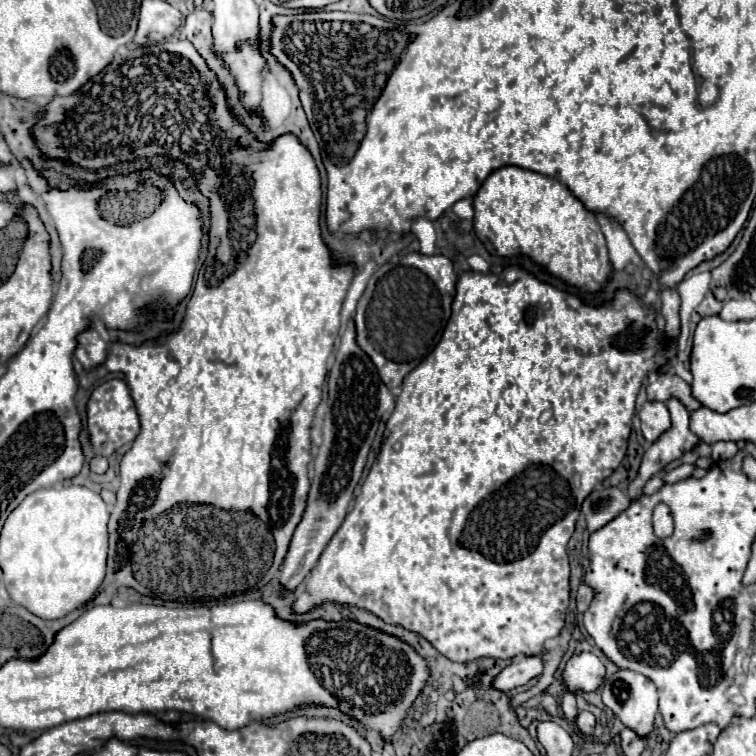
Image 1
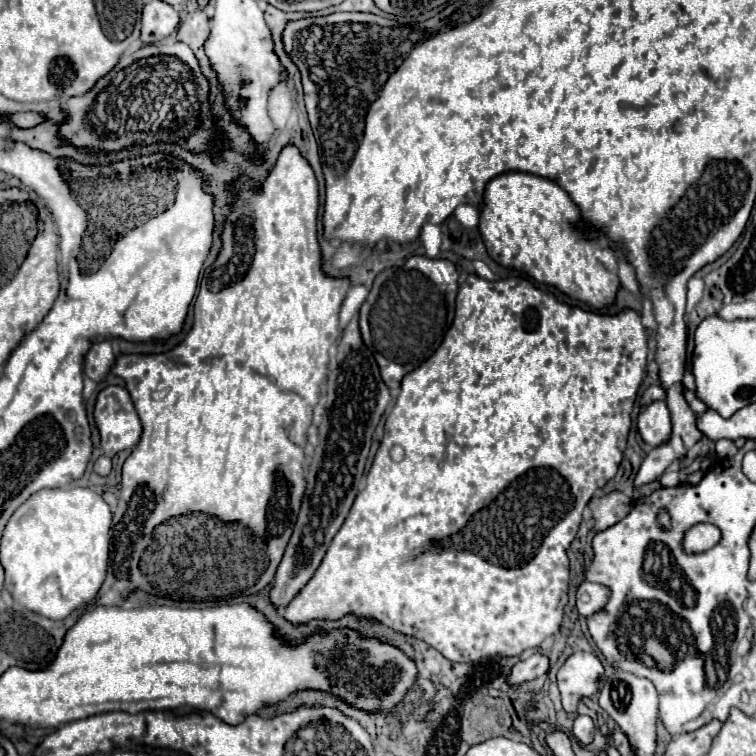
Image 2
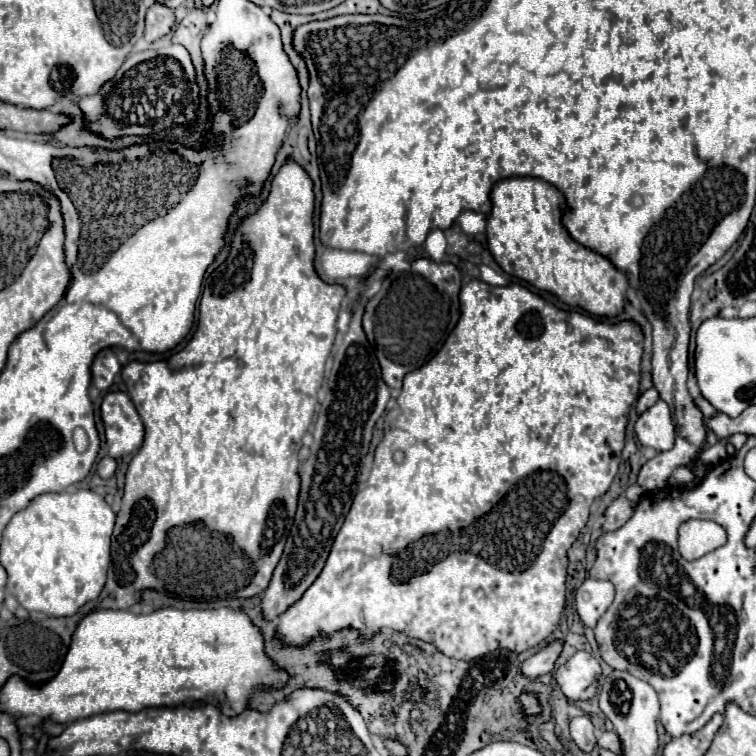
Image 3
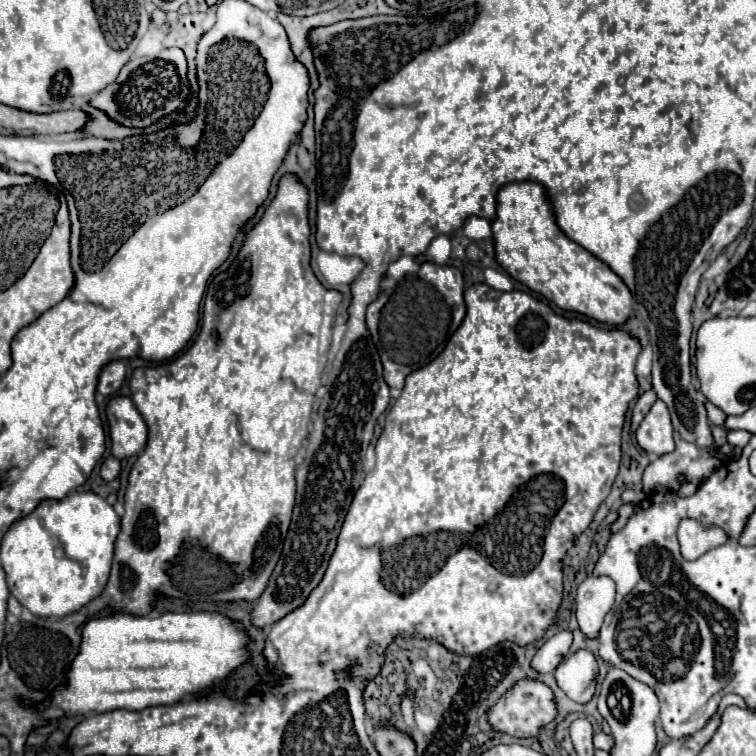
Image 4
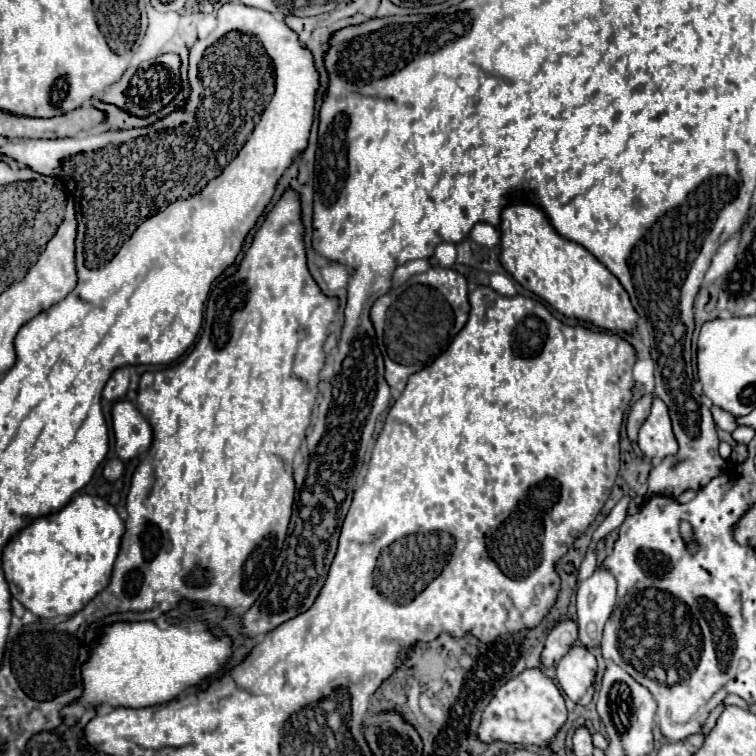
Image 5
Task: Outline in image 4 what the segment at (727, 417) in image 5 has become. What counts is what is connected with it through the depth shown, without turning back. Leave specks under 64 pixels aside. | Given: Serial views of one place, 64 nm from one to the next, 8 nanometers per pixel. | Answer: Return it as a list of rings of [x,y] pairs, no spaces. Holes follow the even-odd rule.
[[[706,402],[704,406],[706,406],[706,412],[708,412],[708,422],[714,424],[714,426],[722,426],[726,414],[720,408],[716,408],[714,404],[710,404],[710,402]]]

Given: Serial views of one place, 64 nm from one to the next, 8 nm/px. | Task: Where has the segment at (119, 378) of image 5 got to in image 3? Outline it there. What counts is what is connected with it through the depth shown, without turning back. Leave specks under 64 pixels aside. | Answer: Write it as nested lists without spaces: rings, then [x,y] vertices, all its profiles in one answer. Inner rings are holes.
[[[104,348],[104,352],[98,352],[96,354],[96,360],[92,362],[92,384],[106,392],[110,386],[112,386],[112,380],[114,376],[120,372],[120,362],[114,354],[112,348]]]

